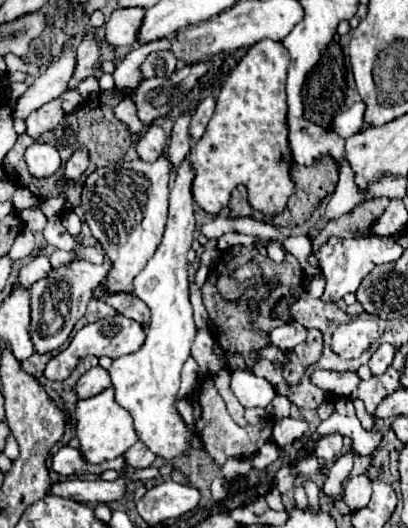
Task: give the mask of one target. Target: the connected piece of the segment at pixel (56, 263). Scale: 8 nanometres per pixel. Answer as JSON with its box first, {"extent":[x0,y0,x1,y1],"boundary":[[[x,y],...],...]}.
{"extent":[49,251,73,267],"boundary":[[[53,251],[49,255],[49,261],[53,267],[63,267],[63,265],[69,265],[73,261],[73,255],[67,251]]]}

